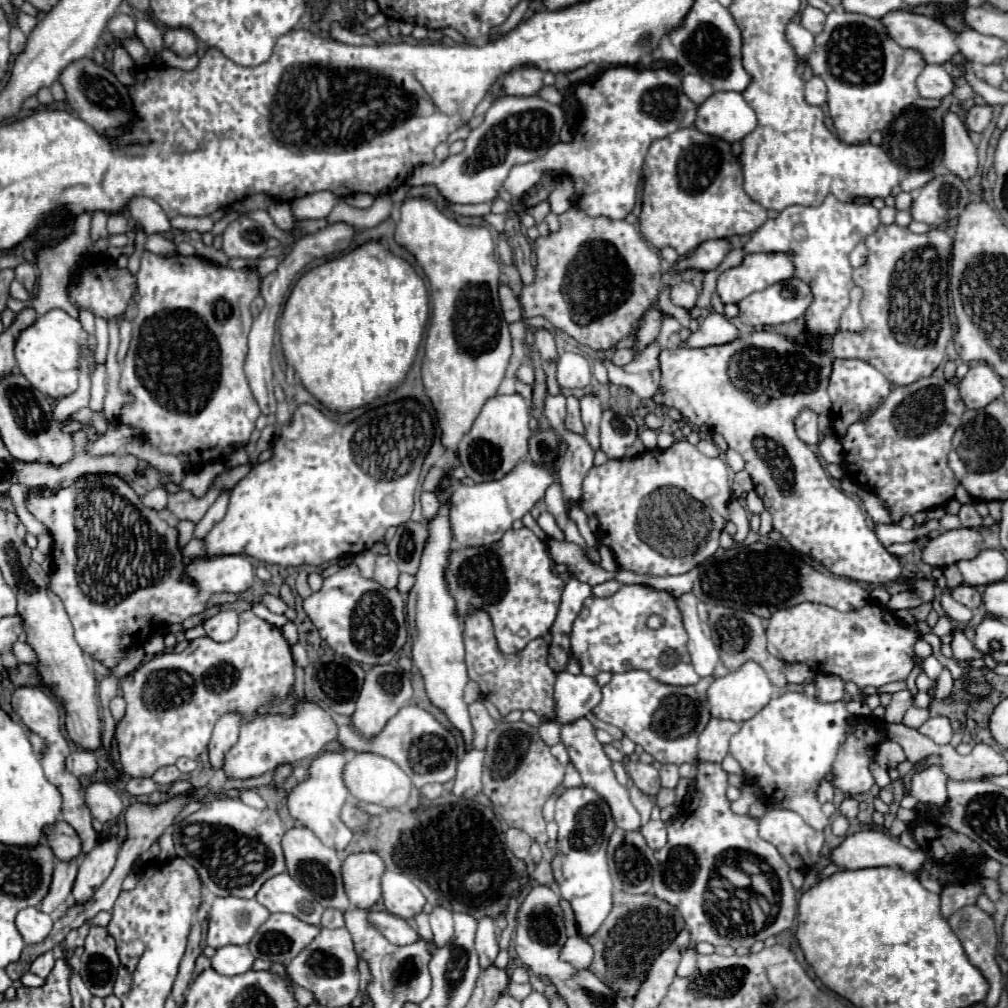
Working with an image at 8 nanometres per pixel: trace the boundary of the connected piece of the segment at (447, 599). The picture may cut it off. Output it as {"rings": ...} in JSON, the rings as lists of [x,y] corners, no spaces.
{"rings":[[[455,457],[451,469],[447,469],[435,489],[435,495],[439,499],[439,511],[437,515],[427,523],[429,537],[423,547],[421,567],[415,575],[415,585],[409,591],[407,599],[407,623],[409,633],[413,639],[413,665],[421,671],[427,695],[431,703],[439,709],[443,709],[449,717],[449,721],[463,733],[463,739],[467,743],[467,749],[471,749],[473,729],[467,713],[467,705],[463,703],[463,687],[467,685],[467,667],[465,667],[465,645],[463,645],[463,621],[457,613],[457,605],[453,601],[453,595],[449,593],[449,587],[445,585],[445,565],[449,565],[451,557],[451,543],[453,543],[453,531],[449,523],[449,511],[451,501],[449,493],[455,487],[453,469],[461,467],[459,457]]]}

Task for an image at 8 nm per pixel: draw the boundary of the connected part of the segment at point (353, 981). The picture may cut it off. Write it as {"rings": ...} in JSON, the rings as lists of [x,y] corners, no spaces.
{"rings":[[[345,927],[341,929],[321,929],[321,933],[287,965],[289,977],[309,989],[319,1005],[327,1007],[351,1007],[351,1001],[359,993],[359,971],[357,953],[353,949],[353,939]]]}

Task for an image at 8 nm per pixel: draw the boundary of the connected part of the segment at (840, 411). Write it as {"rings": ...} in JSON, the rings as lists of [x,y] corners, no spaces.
{"rings":[[[835,359],[833,373],[831,373],[831,383],[829,383],[829,397],[833,401],[833,409],[831,409],[833,431],[839,437],[845,435],[847,427],[855,421],[865,419],[871,413],[871,409],[877,409],[885,401],[889,391],[891,391],[889,379],[881,371],[873,369],[873,365],[869,365],[867,361],[861,361],[861,359]]]}

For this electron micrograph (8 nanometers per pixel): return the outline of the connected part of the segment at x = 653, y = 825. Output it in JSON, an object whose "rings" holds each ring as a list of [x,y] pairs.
{"rings":[[[647,821],[643,827],[641,827],[641,833],[643,837],[647,839],[647,845],[657,851],[661,849],[665,843],[667,843],[667,823],[665,821]]]}

